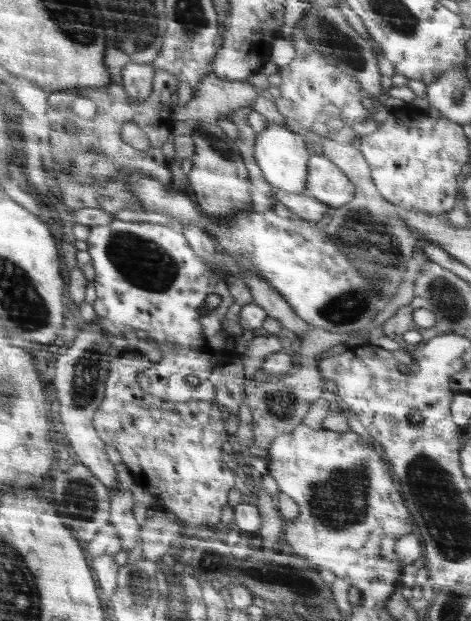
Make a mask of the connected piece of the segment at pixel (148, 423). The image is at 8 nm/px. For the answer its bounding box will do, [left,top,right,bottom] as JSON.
[92,354,235,532]

